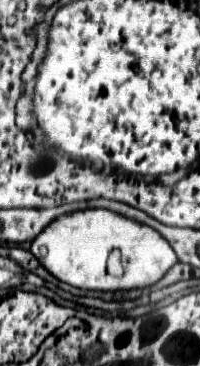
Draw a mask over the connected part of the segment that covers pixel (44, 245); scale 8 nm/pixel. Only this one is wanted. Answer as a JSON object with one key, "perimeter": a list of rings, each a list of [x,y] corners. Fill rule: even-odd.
{"perimeter":[[[83,210],[77,214],[65,214],[57,218],[49,228],[41,232],[31,244],[31,254],[41,262],[41,266],[53,274],[57,280],[71,284],[81,290],[99,292],[123,292],[149,288],[157,284],[171,266],[177,264],[177,256],[165,238],[151,226],[131,222],[121,214],[109,210]],[[113,248],[121,250],[123,274],[111,276],[105,270],[107,256]]]}

